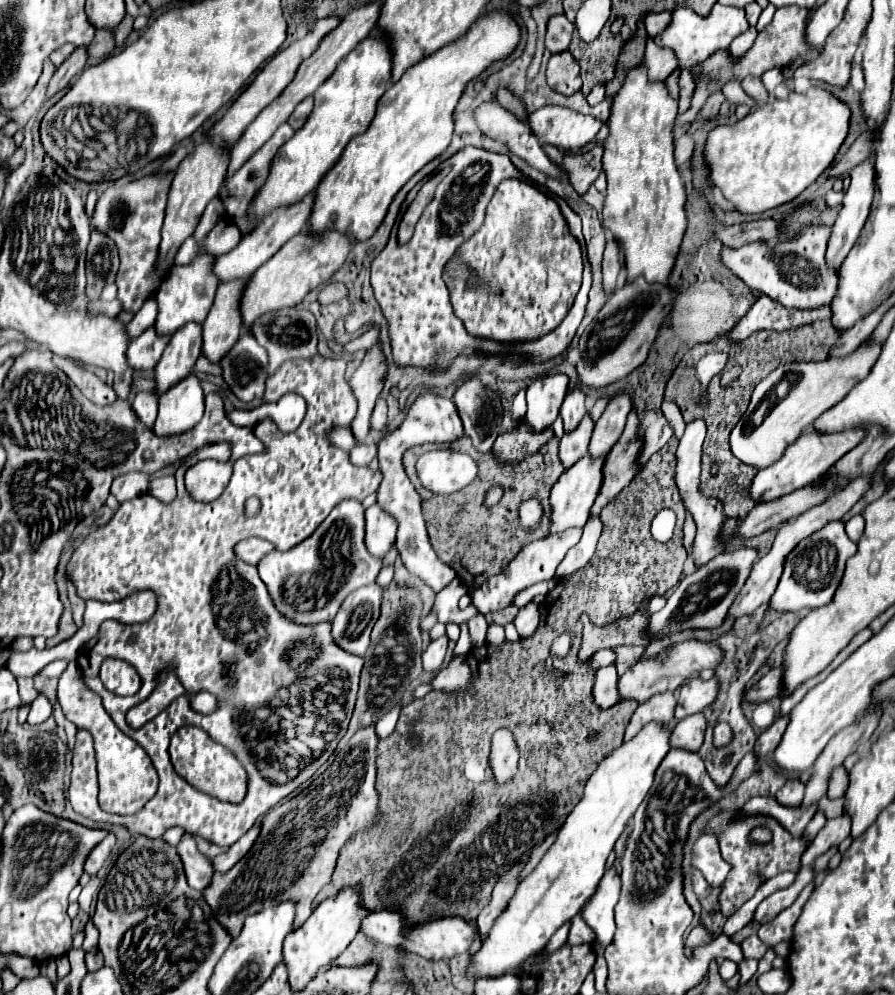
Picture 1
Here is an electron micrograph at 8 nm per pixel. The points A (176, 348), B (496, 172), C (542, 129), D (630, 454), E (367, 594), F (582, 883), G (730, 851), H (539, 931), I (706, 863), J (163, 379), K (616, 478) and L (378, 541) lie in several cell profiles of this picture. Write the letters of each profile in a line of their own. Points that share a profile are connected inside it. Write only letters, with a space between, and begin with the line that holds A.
A J
B
C
D K
E
F H
G
I
L

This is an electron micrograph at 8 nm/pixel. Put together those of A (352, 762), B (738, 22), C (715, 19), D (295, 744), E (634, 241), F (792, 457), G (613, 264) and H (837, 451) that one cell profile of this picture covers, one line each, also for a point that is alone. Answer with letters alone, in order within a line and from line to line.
A
B C
D
E
F H
G

